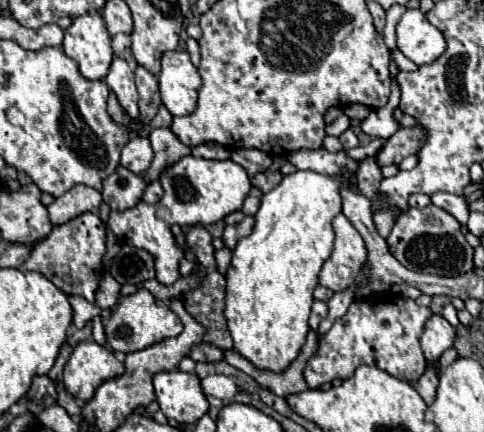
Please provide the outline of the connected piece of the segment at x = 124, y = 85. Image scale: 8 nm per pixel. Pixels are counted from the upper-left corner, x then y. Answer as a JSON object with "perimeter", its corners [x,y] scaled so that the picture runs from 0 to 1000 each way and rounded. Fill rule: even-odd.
{"perimeter":[[[236,132],[231,150],[227,150],[227,169],[219,174],[219,192],[240,215],[248,243],[269,266],[269,275],[289,275],[285,211],[281,211],[281,197],[277,197],[277,169],[273,169],[269,150],[256,137]]]}

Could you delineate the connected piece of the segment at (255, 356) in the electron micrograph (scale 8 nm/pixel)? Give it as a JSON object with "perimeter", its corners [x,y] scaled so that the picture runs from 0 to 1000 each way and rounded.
{"perimeter":[[[707,387],[698,405],[665,405],[653,396],[612,396],[591,405],[579,428],[541,456],[537,484],[525,498],[529,521],[521,544],[496,553],[479,586],[479,609],[467,627],[463,734],[483,785],[483,813],[525,840],[537,859],[587,859],[632,794],[632,771],[640,762],[636,734],[649,701],[645,678],[657,660],[657,632],[686,586],[686,507],[707,493],[702,438],[723,433],[723,405],[727,396],[719,387]]]}

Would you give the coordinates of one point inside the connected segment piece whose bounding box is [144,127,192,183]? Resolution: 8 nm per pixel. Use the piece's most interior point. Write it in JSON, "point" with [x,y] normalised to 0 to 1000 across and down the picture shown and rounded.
{"point":[345,343]}

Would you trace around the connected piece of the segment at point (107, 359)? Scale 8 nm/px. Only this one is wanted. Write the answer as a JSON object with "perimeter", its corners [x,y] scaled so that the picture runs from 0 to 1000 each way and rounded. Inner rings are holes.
{"perimeter":[[[169,789],[153,803],[132,850],[132,896],[149,919],[186,928],[207,887],[252,863],[256,845],[236,826],[231,813],[198,789]]]}

